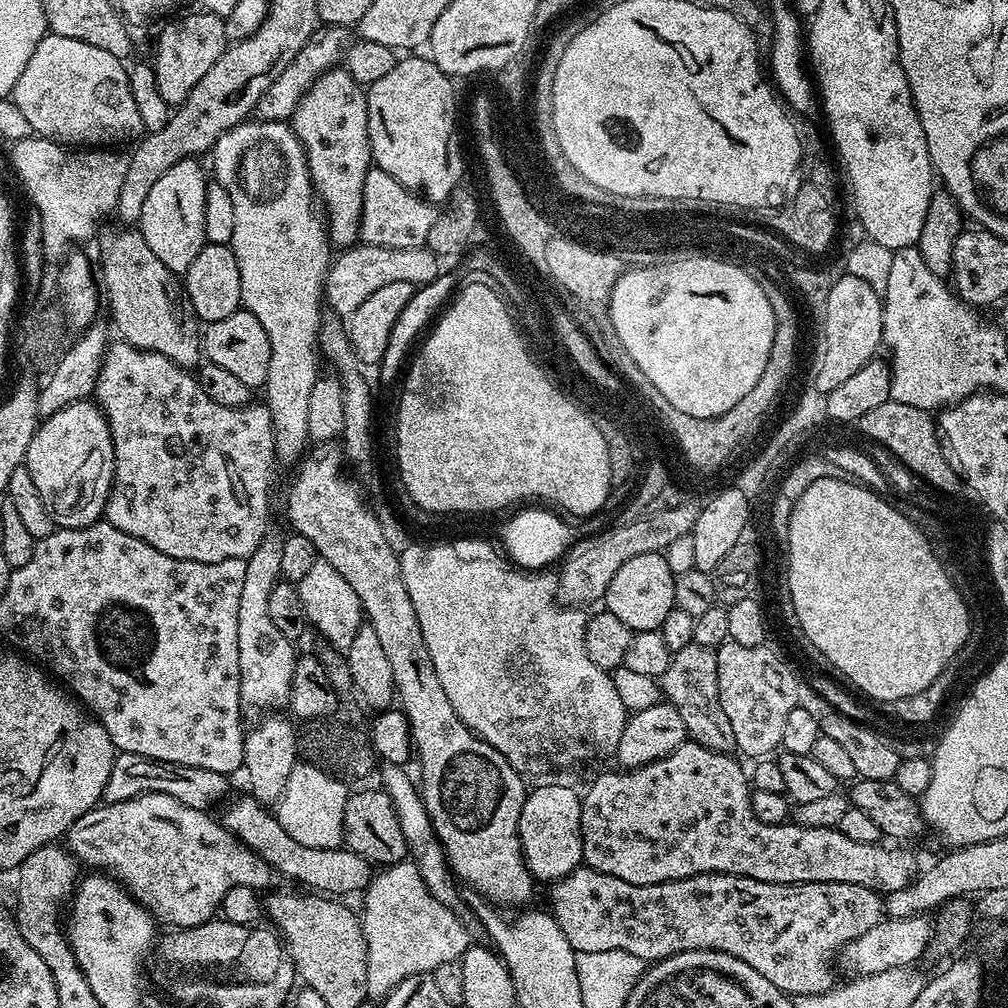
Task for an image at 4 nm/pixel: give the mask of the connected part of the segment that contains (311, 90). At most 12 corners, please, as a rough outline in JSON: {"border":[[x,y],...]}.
{"border":[[343,67],[300,97],[329,241],[357,243],[374,164],[365,89]]}

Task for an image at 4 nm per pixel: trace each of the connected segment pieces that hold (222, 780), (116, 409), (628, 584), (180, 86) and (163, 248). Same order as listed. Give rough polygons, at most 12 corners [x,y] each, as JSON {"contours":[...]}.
{"contours":[[[117,751],[103,803],[149,792],[211,809],[228,776]],[[109,343],[107,523],[242,560],[270,531],[272,419]],[[658,552],[630,558],[603,603],[633,632],[655,632],[676,607]],[[169,19],[156,40],[158,90],[182,103],[226,50],[223,19]],[[180,160],[146,194],[138,231],[183,274],[206,243],[209,181]]]}

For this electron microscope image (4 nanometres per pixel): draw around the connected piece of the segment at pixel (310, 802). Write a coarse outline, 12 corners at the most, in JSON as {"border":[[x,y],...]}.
{"border":[[300,762],[274,805],[296,842],[339,848],[350,788]]}

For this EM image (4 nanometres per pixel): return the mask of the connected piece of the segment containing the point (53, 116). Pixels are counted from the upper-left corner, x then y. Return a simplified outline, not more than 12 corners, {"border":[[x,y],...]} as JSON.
{"border":[[44,35],[10,99],[35,135],[144,132],[125,61]]}

